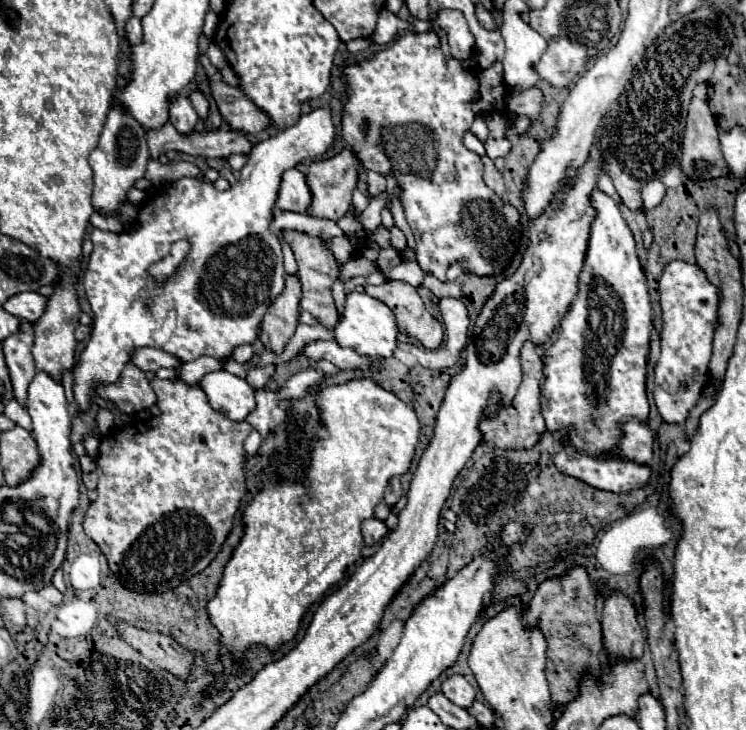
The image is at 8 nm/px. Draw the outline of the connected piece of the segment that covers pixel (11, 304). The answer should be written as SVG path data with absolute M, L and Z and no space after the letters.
M19 293L15 297L9 297L3 303L3 309L7 309L7 313L11 313L11 315L23 319L23 321L35 323L43 315L45 303L47 303L45 295L39 295L39 293Z

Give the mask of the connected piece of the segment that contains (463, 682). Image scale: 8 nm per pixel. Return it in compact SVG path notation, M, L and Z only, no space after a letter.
M451 675L441 683L441 693L459 707L469 707L475 699L475 689L463 675Z

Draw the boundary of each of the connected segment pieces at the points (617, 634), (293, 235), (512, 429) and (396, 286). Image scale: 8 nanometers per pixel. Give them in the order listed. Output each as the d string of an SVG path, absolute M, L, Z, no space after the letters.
M611 591L603 599L601 611L603 643L609 651L609 659L619 655L639 659L645 651L645 633L637 621L633 601L621 591Z
M283 231L283 237L291 245L291 249L295 253L295 259L297 259L297 265L299 265L297 277L299 277L299 281L303 285L301 309L309 311L319 321L319 325L323 325L327 329L333 329L333 325L337 323L337 309L335 309L335 303L333 303L333 297L331 297L333 281L337 277L351 279L351 277L357 277L357 275L371 275L375 271L373 261L363 259L363 257L351 257L347 261L347 265L339 267L333 253L329 251L329 247L327 247L327 243L323 239L311 237L311 235L305 235L305 233L299 233L299 231Z
M525 343L521 349L521 365L523 365L523 383L509 407L499 407L499 399L493 397L487 405L487 419L479 425L485 443L501 449L519 449L519 447L533 447L539 439L539 435L545 429L545 421L541 415L541 393L539 393L539 381L543 377L543 361L535 349L535 345Z
M387 281L375 289L375 299L383 301L393 311L399 333L415 337L427 349L441 345L443 327L425 309L415 287L405 281Z

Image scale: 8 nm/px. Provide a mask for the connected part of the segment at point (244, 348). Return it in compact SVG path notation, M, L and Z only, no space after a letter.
M237 345L235 349L233 349L233 353L231 353L231 359L235 359L237 363L247 363L249 359L253 357L253 349L251 349L251 345Z

